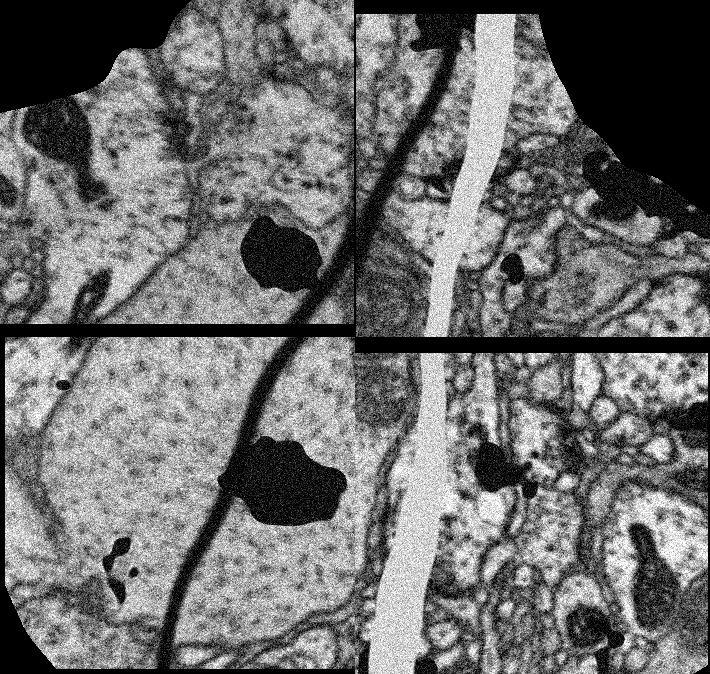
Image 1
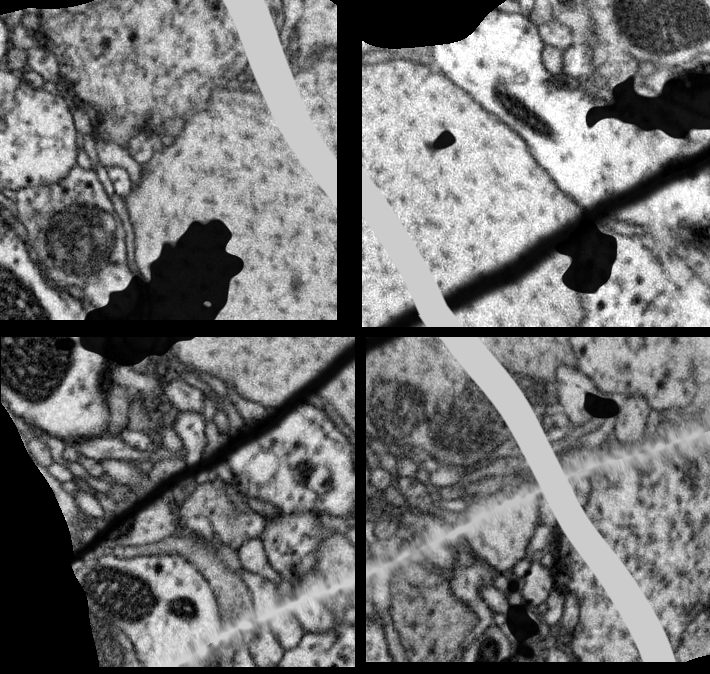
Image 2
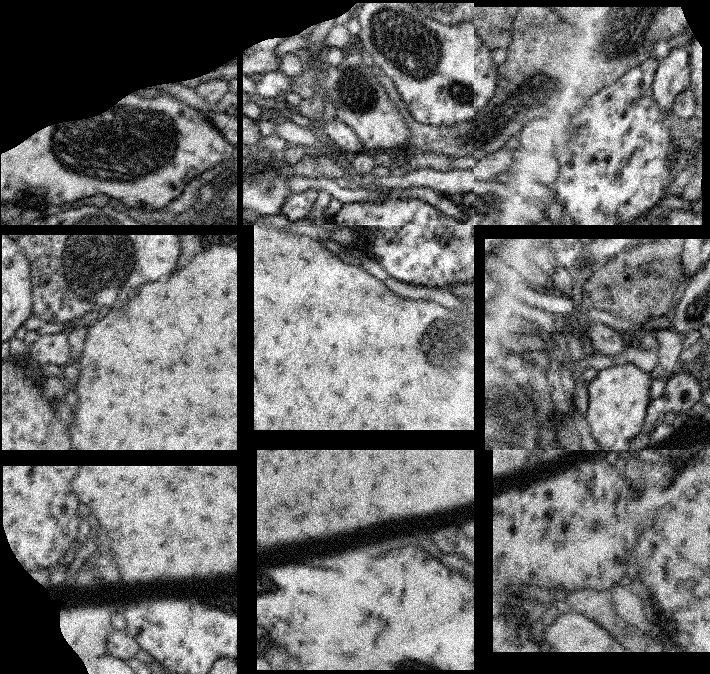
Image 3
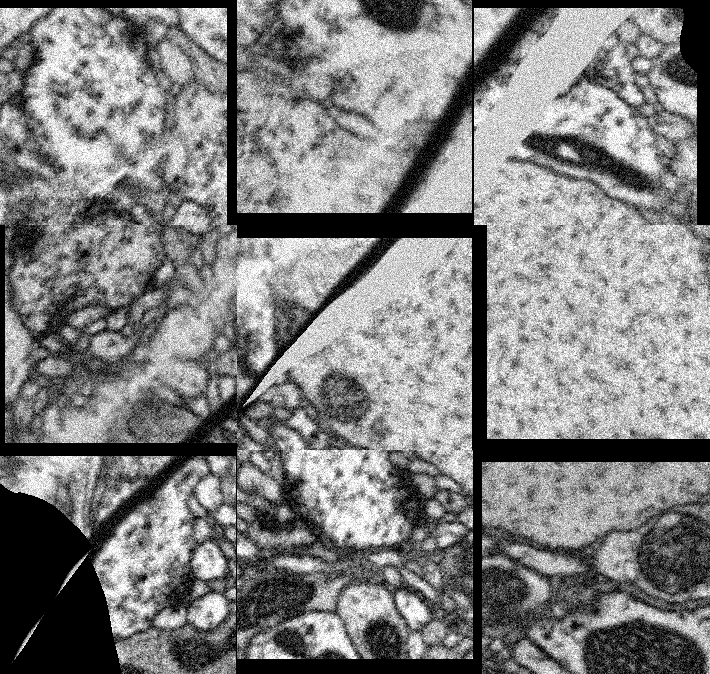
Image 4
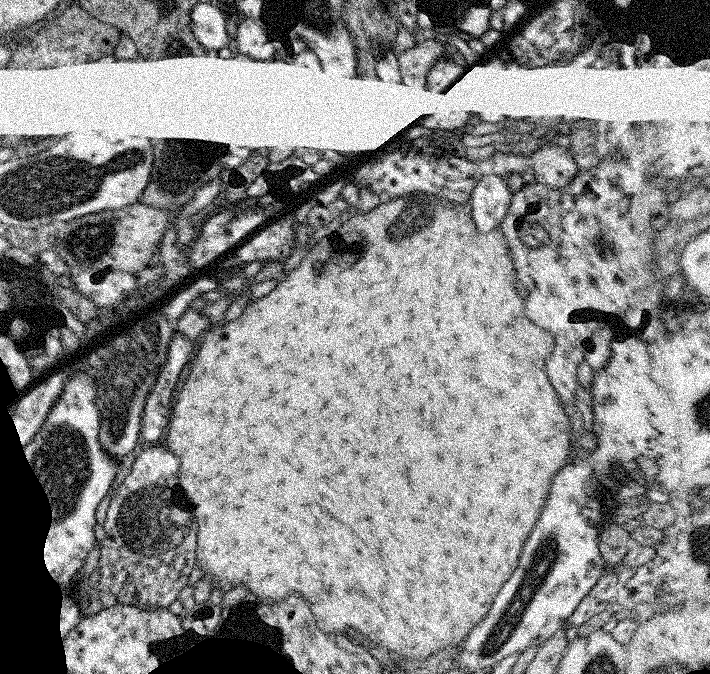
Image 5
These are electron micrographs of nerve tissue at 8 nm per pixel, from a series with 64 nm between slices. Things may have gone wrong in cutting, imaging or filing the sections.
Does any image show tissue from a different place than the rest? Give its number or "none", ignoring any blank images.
none

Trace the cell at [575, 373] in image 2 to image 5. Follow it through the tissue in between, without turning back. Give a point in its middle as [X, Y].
[490, 197]

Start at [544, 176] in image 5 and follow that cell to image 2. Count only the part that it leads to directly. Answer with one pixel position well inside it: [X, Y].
[631, 421]

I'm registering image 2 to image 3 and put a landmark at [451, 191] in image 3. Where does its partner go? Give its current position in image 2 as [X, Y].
[251, 534]

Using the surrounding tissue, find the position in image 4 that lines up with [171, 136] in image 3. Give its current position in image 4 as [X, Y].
[586, 653]

